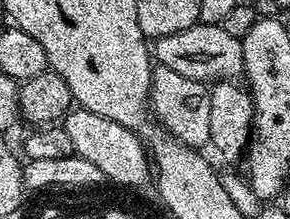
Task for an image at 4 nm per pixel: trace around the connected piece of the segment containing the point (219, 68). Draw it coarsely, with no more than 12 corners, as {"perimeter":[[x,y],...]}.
{"perimeter":[[198,23],[158,37],[162,67],[194,80],[244,75],[242,39]]}

